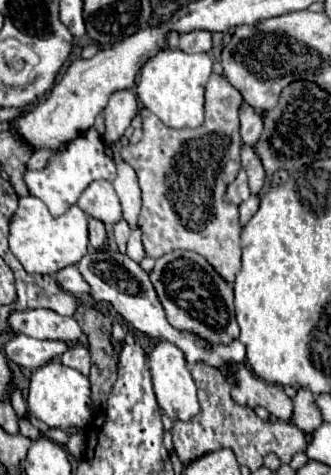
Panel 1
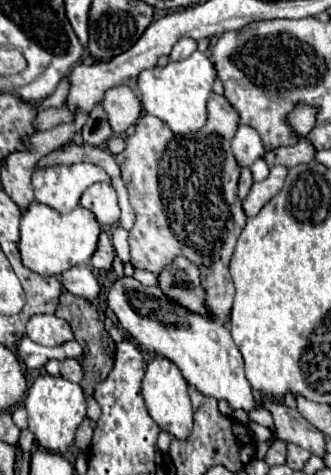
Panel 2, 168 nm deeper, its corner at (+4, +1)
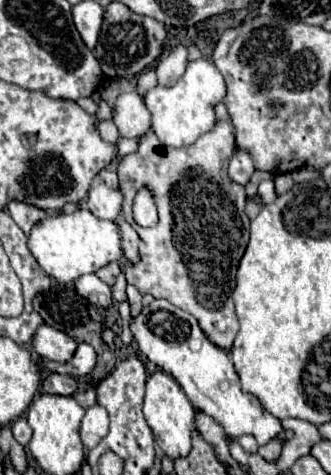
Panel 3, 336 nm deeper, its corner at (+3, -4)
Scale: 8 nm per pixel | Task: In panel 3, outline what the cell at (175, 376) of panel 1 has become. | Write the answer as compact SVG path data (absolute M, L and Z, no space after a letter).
M161 370L153 372L147 378L147 392L145 392L145 402L143 402L143 414L153 430L155 442L159 448L169 456L169 458L179 458L187 456L191 450L191 432L195 430L195 410L191 402L187 400L183 388L177 384L177 380Z

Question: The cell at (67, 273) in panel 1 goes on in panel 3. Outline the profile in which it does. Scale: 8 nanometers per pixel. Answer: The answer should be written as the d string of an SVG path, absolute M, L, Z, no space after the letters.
M85 274L85 276L77 278L77 280L75 280L75 290L77 290L77 294L79 294L81 298L89 300L89 302L95 304L95 306L107 308L107 306L111 306L111 302L113 302L113 298L111 298L111 288L109 288L103 280L99 280L95 274Z

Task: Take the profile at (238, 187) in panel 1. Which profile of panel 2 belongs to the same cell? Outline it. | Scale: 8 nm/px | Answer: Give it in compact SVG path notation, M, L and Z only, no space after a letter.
M242 169L242 173L240 173L240 183L238 183L238 189L240 189L240 199L244 199L246 195L248 195L248 191L250 191L250 187L252 187L252 173L250 173L250 169Z

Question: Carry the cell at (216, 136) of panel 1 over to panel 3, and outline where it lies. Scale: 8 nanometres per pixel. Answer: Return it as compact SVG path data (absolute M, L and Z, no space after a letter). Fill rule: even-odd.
M217 120L213 130L199 136L199 140L185 148L173 148L159 142L157 134L153 130L145 132L139 138L139 150L135 154L129 154L121 160L117 166L119 174L119 188L125 196L123 202L123 216L129 220L129 224L137 230L141 244L139 244L139 262L125 262L125 276L129 284L135 284L141 294L149 292L155 298L165 298L171 304L175 304L181 310L187 310L193 314L201 330L217 344L219 348L229 350L233 344L233 338L239 330L239 322L235 316L235 306L231 292L235 288L235 272L237 264L245 252L245 246L249 242L249 218L245 214L245 188L233 180L229 180L227 166L229 158L235 150L235 128L231 120ZM147 188L153 194L159 222L151 228L143 228L135 224L131 206L135 194Z

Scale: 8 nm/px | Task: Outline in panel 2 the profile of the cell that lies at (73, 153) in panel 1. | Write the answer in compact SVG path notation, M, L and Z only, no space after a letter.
M92 163L56 165L50 169L36 169L32 185L36 201L60 213L68 213L80 205L80 195L96 181L110 181L104 169Z

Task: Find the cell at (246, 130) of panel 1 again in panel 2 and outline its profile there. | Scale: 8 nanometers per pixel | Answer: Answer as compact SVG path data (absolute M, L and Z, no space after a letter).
M246 125L238 127L232 139L232 151L240 167L250 167L256 159L260 159L266 153L260 135L256 135L256 131Z

